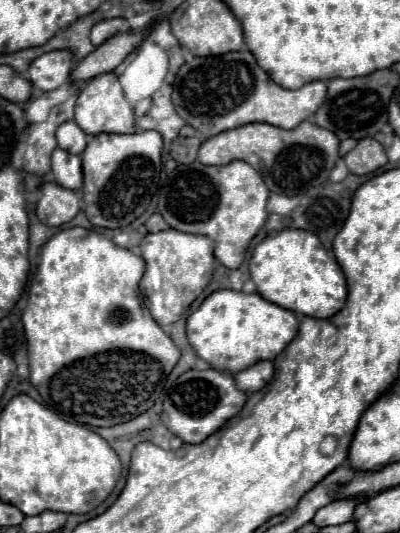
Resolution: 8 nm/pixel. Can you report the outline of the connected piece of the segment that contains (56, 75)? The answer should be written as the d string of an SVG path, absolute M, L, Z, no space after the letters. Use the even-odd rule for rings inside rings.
M67 49L49 51L31 63L29 79L35 85L35 89L53 91L69 81L71 65L73 65L71 51L67 51Z

